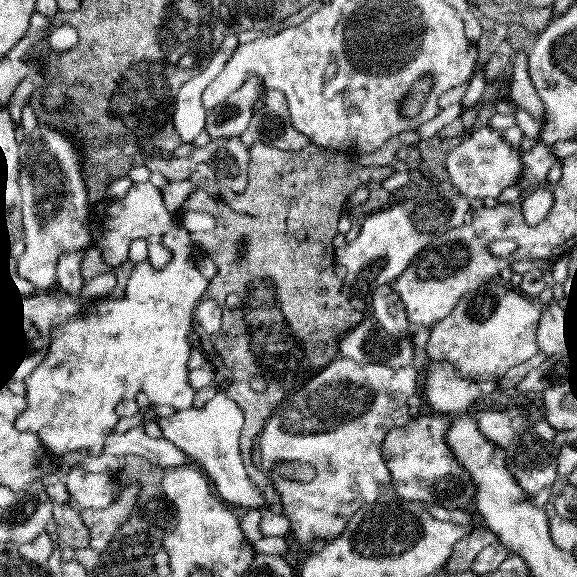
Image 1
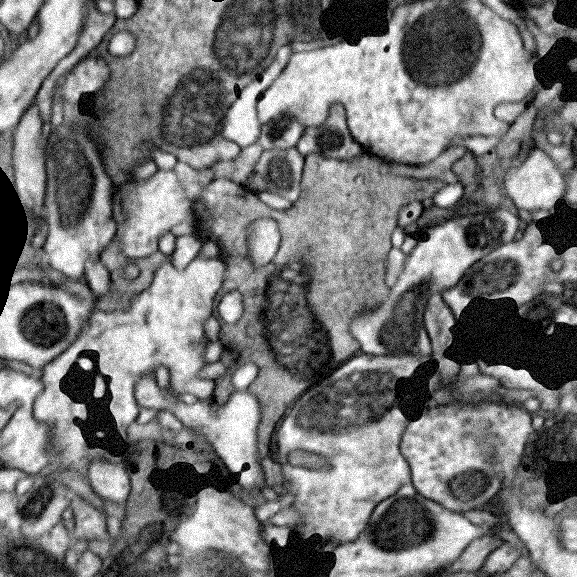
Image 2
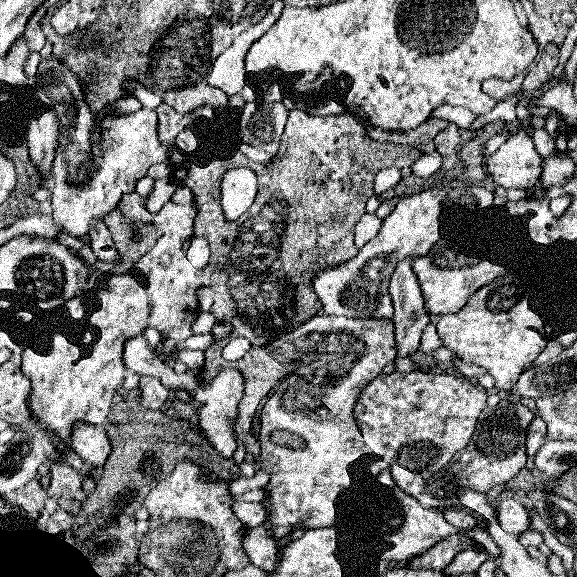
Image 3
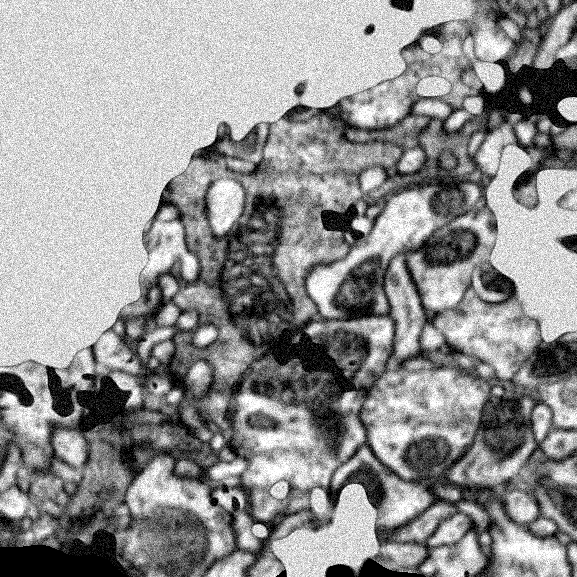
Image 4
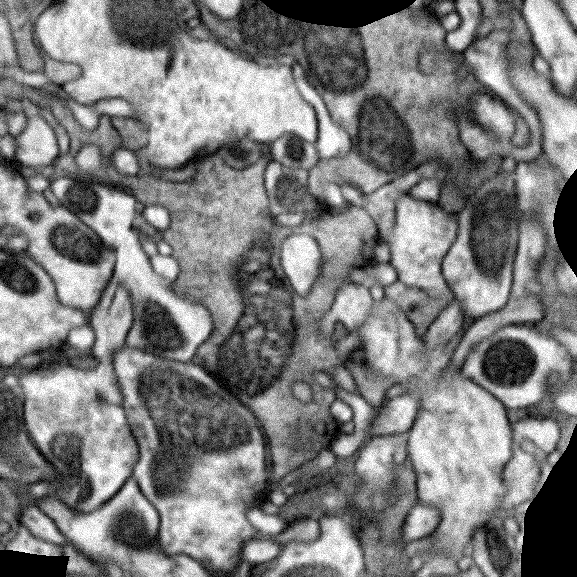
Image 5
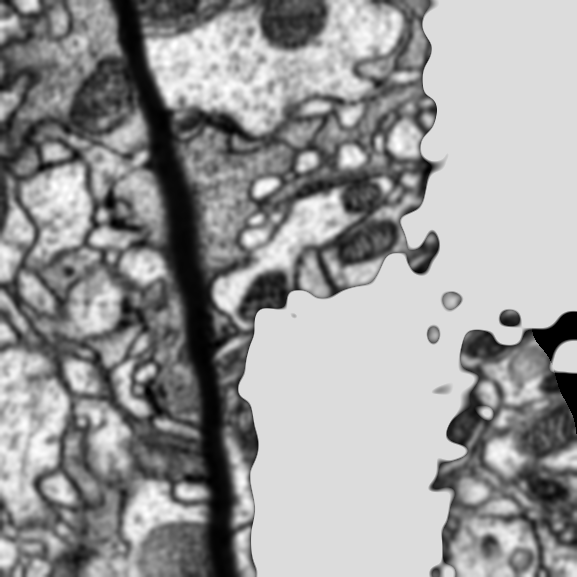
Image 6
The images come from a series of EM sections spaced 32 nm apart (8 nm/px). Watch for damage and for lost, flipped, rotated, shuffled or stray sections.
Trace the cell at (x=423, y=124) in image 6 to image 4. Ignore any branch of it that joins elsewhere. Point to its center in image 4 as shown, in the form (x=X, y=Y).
(x=524, y=133)

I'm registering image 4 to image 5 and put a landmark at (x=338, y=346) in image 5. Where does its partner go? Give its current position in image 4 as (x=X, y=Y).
(x=174, y=286)

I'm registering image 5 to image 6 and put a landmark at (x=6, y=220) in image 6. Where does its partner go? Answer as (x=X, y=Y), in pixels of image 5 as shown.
(x=469, y=254)

